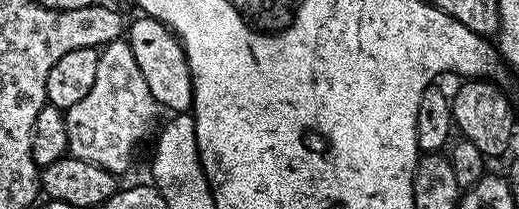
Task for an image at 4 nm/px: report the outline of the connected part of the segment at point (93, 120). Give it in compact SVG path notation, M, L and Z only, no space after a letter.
M120 38L105 44L98 52L96 81L91 91L66 111L69 154L80 161L92 161L92 165L100 165L100 169L108 169L113 175L125 176L138 146L149 137L150 130L151 135L155 130L158 114L158 102L148 89L148 81L144 81L144 73L140 73L140 65L136 65L136 57L132 57L129 42Z

